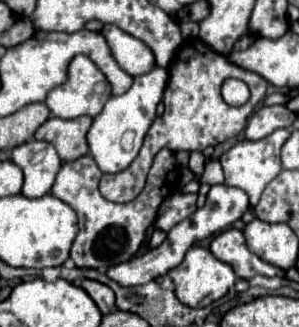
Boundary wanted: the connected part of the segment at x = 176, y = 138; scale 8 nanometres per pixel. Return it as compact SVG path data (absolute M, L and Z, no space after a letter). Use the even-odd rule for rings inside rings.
M200 37L184 39L178 53L174 55L170 67L168 67L168 85L164 91L164 113L154 119L150 125L142 149L138 157L130 163L128 169L112 175L102 175L100 179L100 193L104 199L114 203L128 203L136 199L136 195L144 189L148 169L152 165L154 155L168 147L170 151L204 151L208 145L218 145L230 137L236 137L244 127L248 117L252 115L252 109L264 99L268 81L260 77L258 73L246 71L232 63L226 55L216 53L210 45L206 45ZM230 77L242 79L250 87L250 101L242 107L228 107L226 101L220 95L222 83Z

